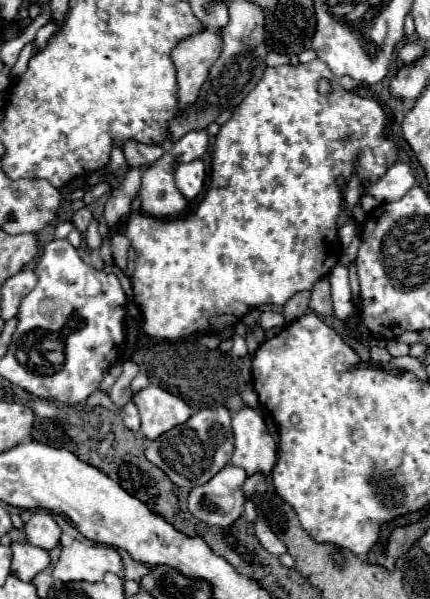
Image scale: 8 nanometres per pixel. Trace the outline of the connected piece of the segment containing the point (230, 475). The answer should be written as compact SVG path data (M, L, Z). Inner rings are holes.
M226 465L208 483L188 493L188 511L206 525L230 527L244 513L244 481L246 475L240 467Z

